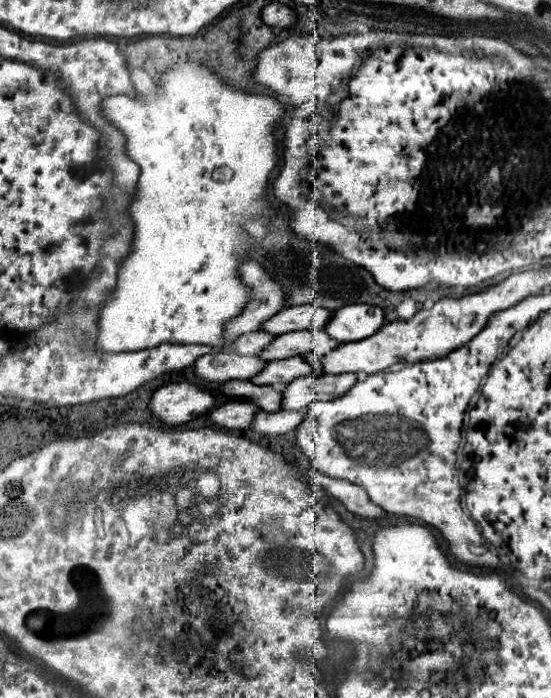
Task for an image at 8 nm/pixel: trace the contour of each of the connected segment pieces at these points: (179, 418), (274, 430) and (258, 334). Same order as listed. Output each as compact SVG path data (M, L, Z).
M170 383L154 391L150 413L168 427L178 427L214 407L214 397L192 383Z
M280 409L276 413L260 411L256 419L252 419L252 429L260 435L286 435L288 431L294 431L304 419L304 413L300 411L286 411Z
M252 331L248 335L240 335L236 337L236 341L232 343L232 351L240 353L240 355L256 355L260 353L266 345L270 345L274 337L266 331Z

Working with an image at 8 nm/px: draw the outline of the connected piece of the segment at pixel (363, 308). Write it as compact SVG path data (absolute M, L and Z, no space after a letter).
M344 305L332 313L328 327L324 329L338 343L360 341L380 329L384 313L374 305Z

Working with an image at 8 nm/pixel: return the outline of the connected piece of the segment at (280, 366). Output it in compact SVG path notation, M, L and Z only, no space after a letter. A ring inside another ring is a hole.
M288 357L280 361L270 361L264 365L260 375L254 375L250 381L258 385L274 385L274 387L284 387L292 379L300 375L310 375L318 373L318 367L312 363L306 363L302 357Z

